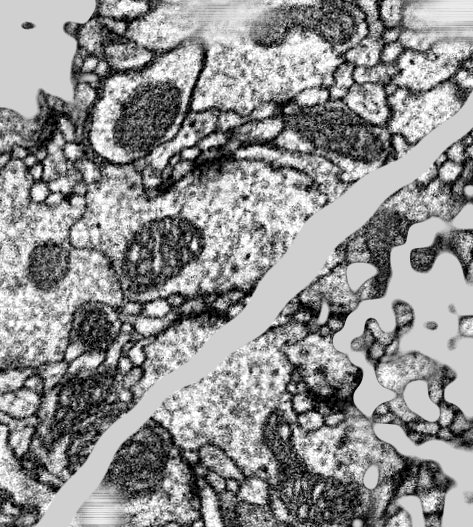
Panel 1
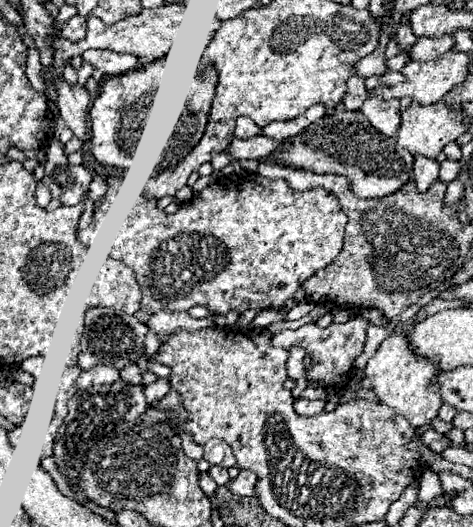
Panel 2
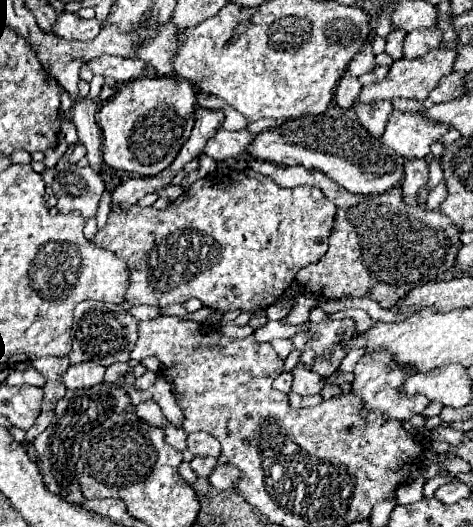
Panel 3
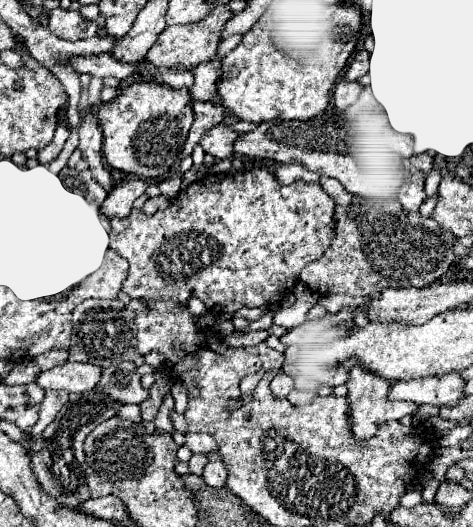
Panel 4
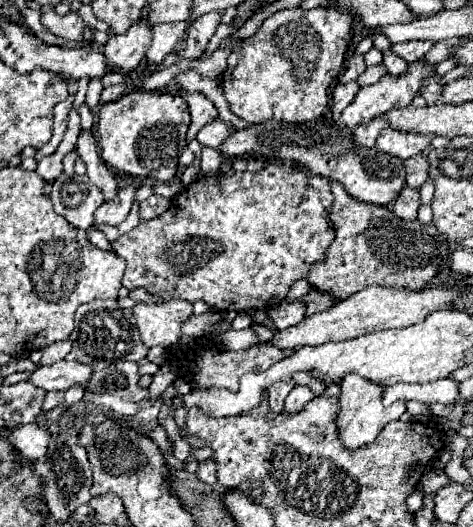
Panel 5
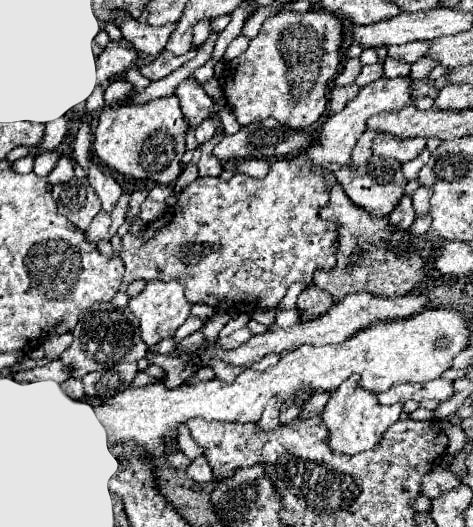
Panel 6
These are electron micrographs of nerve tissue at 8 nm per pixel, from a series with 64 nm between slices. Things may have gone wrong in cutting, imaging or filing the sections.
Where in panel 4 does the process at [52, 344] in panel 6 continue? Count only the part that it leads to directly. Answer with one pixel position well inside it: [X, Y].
[53, 359]

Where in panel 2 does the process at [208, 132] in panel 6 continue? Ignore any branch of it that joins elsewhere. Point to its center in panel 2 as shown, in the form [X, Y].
[260, 146]

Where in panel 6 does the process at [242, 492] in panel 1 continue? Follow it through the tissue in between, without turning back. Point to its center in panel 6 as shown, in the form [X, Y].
[200, 471]

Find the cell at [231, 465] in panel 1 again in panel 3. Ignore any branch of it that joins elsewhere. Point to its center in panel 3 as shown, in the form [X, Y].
[203, 444]

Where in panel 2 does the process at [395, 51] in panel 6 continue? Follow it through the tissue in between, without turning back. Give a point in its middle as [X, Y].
[428, 49]

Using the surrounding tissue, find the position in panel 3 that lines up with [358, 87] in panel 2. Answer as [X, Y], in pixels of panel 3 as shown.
[351, 84]

